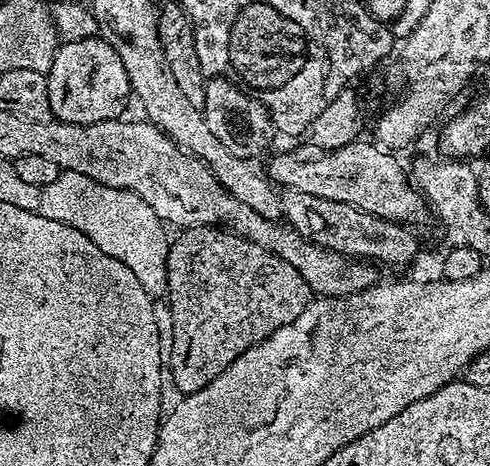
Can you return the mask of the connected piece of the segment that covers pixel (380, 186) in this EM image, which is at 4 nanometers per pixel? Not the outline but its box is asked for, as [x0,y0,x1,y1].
[265,140,428,224]

